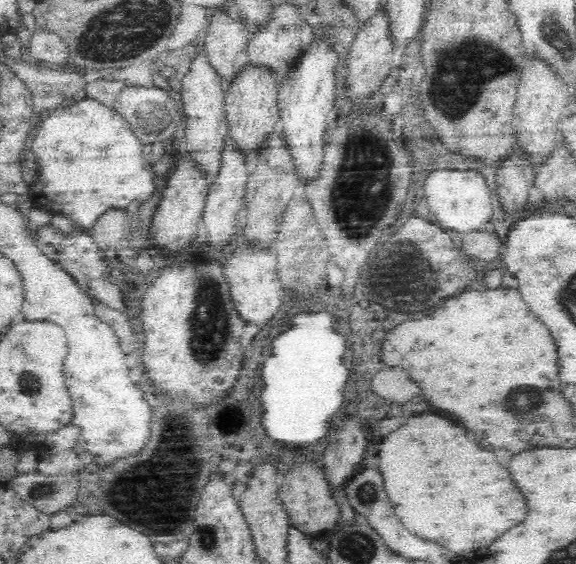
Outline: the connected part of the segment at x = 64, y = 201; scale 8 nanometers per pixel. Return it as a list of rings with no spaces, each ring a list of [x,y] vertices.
[[[86,97],[80,102],[75,101],[70,107],[58,108],[44,116],[34,135],[31,149],[40,167],[38,173],[44,175],[39,175],[28,191],[33,205],[70,219],[73,230],[86,231],[94,228],[108,209],[126,211],[132,203],[146,203],[156,191],[154,173],[144,161],[146,146],[132,135],[132,130],[124,125],[125,121],[121,117],[114,113],[114,109],[98,105],[98,101]]]

